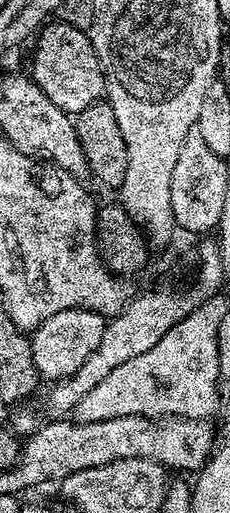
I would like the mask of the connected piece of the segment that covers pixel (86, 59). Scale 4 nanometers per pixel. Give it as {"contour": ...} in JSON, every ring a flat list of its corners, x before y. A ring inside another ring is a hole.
{"contour":[[50,22,37,33,37,38,32,79,60,110,77,114,105,97,106,73,87,33,61,22]]}

